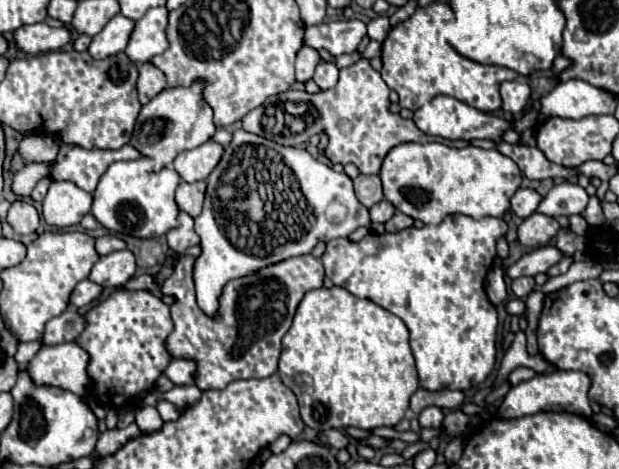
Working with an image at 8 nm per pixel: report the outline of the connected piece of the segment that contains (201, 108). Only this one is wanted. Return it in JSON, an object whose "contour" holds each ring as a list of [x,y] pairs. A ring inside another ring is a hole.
{"contour":[[[197,79],[189,87],[167,87],[147,105],[143,105],[135,123],[131,145],[137,147],[141,155],[151,157],[157,169],[171,167],[179,153],[195,149],[213,139],[217,127],[213,123],[213,109],[203,97],[205,85],[207,83],[203,79]]]}

